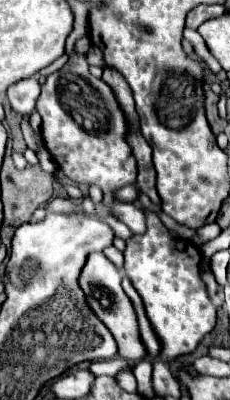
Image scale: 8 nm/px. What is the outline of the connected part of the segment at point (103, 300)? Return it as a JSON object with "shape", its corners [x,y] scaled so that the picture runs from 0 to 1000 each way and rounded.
{"shape":[[[391,633],[374,658],[365,658],[365,668],[357,668],[357,683],[339,693],[348,723],[374,738],[383,768],[487,828],[487,838],[504,848],[504,863],[513,863],[513,888],[557,898],[557,903],[609,903],[609,898],[643,893],[643,878],[626,873],[626,858],[609,853],[600,803],[591,803],[591,783],[583,783],[574,753],[539,733],[522,703],[530,703],[522,673],[478,648],[461,648],[452,633]]]}

